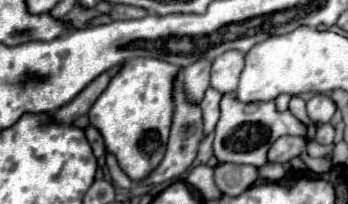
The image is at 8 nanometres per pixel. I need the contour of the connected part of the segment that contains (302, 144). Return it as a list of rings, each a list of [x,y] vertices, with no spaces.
[[[279,137],[267,151],[269,163],[289,163],[291,159],[297,159],[307,149],[307,141],[303,137]]]

